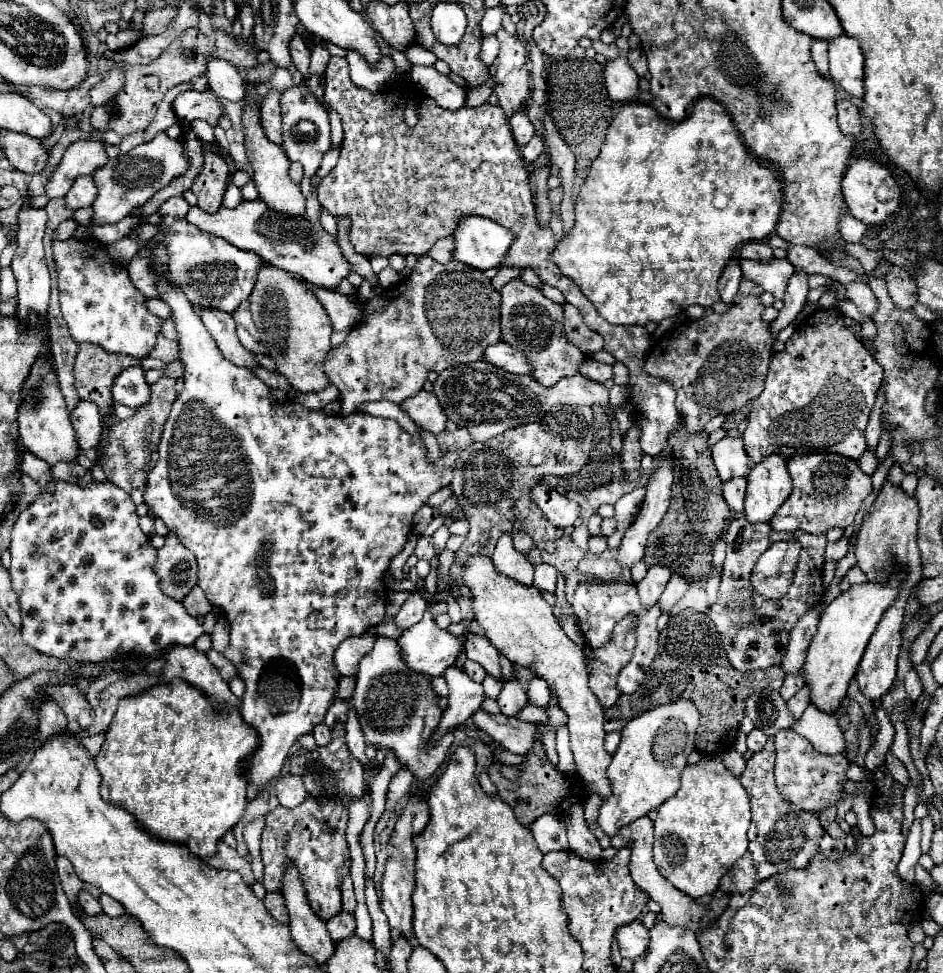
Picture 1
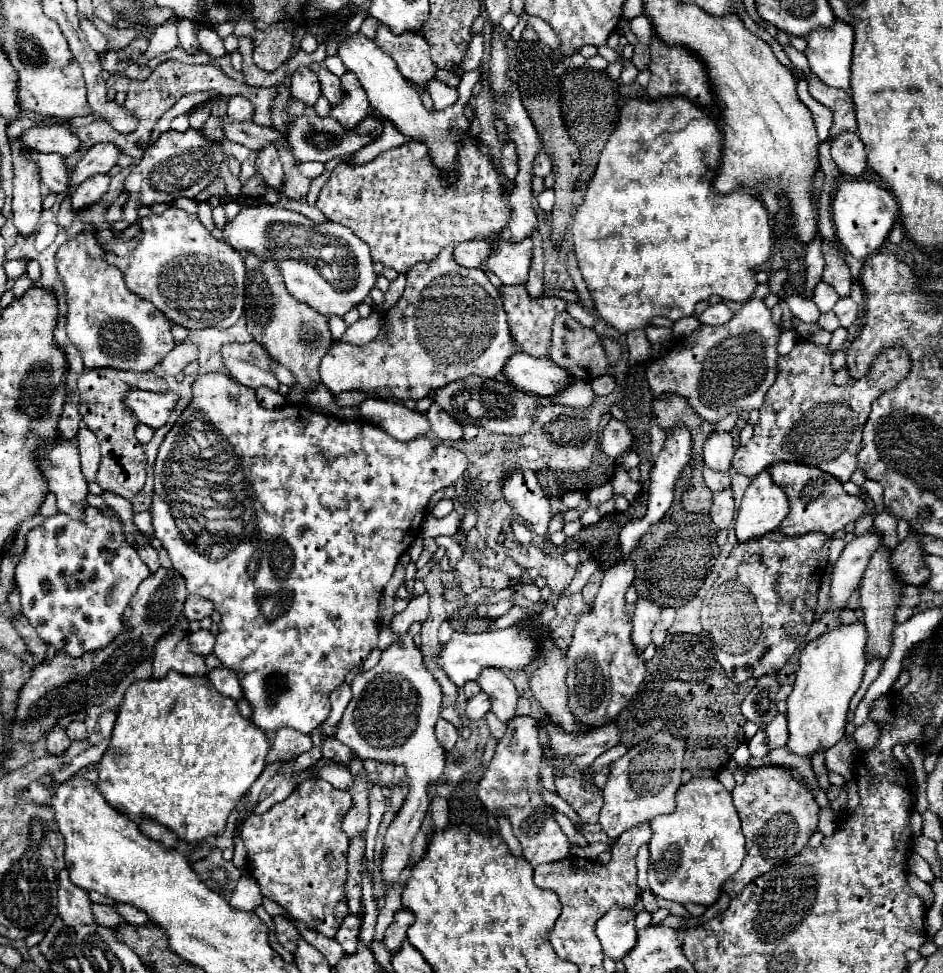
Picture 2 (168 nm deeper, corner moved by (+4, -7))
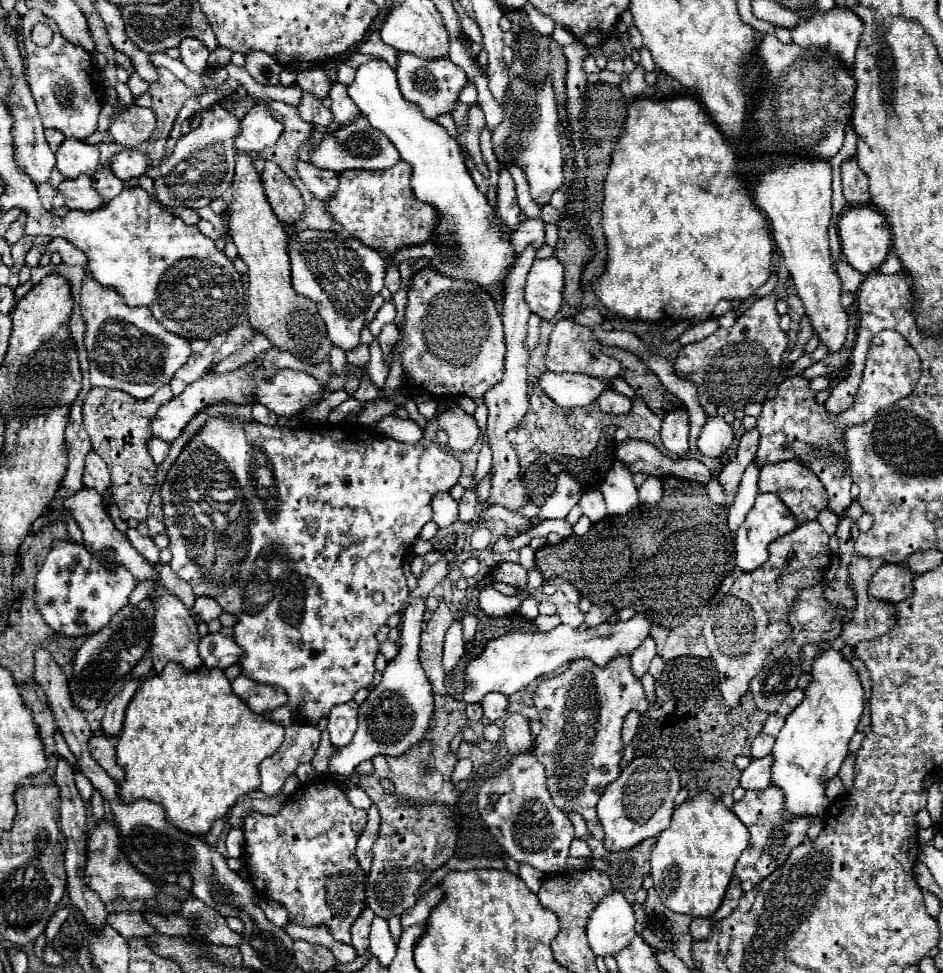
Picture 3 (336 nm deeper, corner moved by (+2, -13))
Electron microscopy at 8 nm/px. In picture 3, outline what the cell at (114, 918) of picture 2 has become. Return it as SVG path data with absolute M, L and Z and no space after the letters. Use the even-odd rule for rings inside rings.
M118 912L108 916L108 924L118 930L124 938L134 938L134 936L152 936L156 934L156 928L150 926L144 920L142 912Z

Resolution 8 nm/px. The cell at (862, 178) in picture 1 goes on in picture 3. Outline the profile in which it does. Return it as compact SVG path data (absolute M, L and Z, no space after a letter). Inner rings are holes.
M872 206L848 208L838 222L838 234L840 234L840 244L846 256L846 262L862 274L878 270L884 264L892 246L892 234L890 234L886 216L882 212L876 212Z

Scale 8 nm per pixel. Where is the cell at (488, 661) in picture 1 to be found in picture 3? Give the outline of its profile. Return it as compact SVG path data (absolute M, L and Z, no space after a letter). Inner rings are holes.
M508 712L504 722L504 742L510 756L530 752L534 746L534 738L528 728L528 718L518 712Z

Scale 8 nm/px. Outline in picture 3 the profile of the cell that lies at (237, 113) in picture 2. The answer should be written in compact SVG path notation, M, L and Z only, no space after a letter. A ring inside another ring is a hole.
M260 102L244 116L244 130L240 132L240 138L236 138L236 148L244 152L262 152L274 146L282 132L284 126L274 120L264 110L264 102Z

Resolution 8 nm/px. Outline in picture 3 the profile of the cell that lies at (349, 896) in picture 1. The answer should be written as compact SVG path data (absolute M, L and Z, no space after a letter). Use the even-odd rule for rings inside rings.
M372 804L368 810L368 824L366 824L366 828L358 840L358 848L356 848L356 858L366 874L368 874L368 866L372 864L372 844L376 840L378 826L380 826L380 814L378 814L376 804Z

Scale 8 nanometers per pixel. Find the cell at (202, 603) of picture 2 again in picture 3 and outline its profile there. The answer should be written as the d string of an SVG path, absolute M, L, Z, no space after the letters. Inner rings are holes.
M200 596L200 598L196 598L196 604L194 604L192 612L194 612L202 622L210 622L210 620L214 620L214 618L218 618L218 616L222 614L222 608L220 608L220 604L218 604L214 598Z

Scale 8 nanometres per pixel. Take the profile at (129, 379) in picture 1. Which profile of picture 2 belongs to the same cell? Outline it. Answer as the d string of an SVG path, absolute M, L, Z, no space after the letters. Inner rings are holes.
M130 388L124 396L124 406L130 408L130 412L150 428L160 428L166 420L170 410L176 406L178 396L172 392L148 392L148 390L138 390Z

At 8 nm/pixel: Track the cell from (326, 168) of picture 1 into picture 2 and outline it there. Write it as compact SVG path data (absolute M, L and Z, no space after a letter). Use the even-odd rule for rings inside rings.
M346 72L340 80L342 80L342 88L344 88L344 98L342 98L342 102L338 102L338 106L332 106L330 116L336 118L344 130L346 128L352 130L368 114L370 102L368 102L364 88L360 86L360 80L356 78L356 74Z

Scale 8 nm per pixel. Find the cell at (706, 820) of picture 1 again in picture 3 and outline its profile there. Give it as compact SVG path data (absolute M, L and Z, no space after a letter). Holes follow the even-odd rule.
M704 792L674 810L672 824L660 832L652 850L652 878L662 904L676 914L712 918L730 884L734 864L748 846L748 828L722 800Z

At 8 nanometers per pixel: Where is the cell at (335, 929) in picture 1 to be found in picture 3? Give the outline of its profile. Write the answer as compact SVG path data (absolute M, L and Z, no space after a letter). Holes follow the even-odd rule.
M364 908L360 918L354 922L352 926L352 946L356 948L358 954L364 954L368 950L368 934L370 934L370 926L372 926L372 920L374 920L374 914L372 910Z

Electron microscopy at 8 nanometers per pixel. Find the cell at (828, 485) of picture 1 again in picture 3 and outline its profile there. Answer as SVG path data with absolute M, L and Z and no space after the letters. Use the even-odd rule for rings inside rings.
M786 460L786 462L776 462L776 464L764 466L760 470L758 488L766 490L766 492L776 492L782 498L782 502L790 508L790 512L796 516L798 524L816 520L818 512L822 512L826 508L826 492L824 492L822 482L802 462L796 462L796 460Z

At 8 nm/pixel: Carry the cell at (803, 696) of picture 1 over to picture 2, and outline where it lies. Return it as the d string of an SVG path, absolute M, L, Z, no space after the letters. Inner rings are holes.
M776 714L776 718L768 724L766 734L768 734L768 744L770 748L784 746L788 742L788 728L786 728L786 714Z

